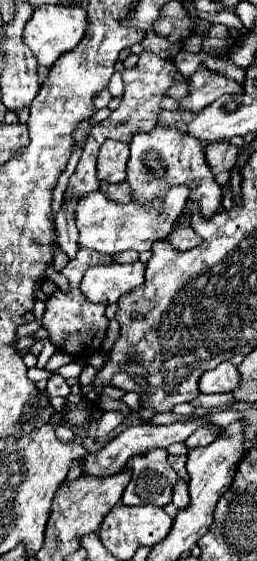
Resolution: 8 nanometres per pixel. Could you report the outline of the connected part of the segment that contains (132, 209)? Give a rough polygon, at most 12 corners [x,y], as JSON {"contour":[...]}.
{"contour":[[172,187],[164,209],[108,199],[76,205],[78,243],[94,251],[150,251],[170,235],[190,187]]}

